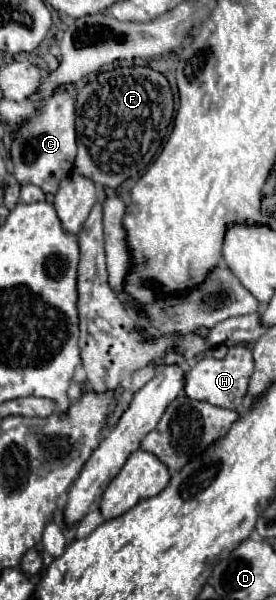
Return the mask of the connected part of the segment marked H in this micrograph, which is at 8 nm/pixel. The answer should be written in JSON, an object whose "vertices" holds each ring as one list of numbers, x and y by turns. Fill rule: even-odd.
{"vertices":[[231,346,227,356,223,360,217,360,213,356,201,358,195,366,189,368,185,376,185,394,193,400,205,400,219,408,239,410,247,396,247,384,253,374,253,356,247,346]]}

